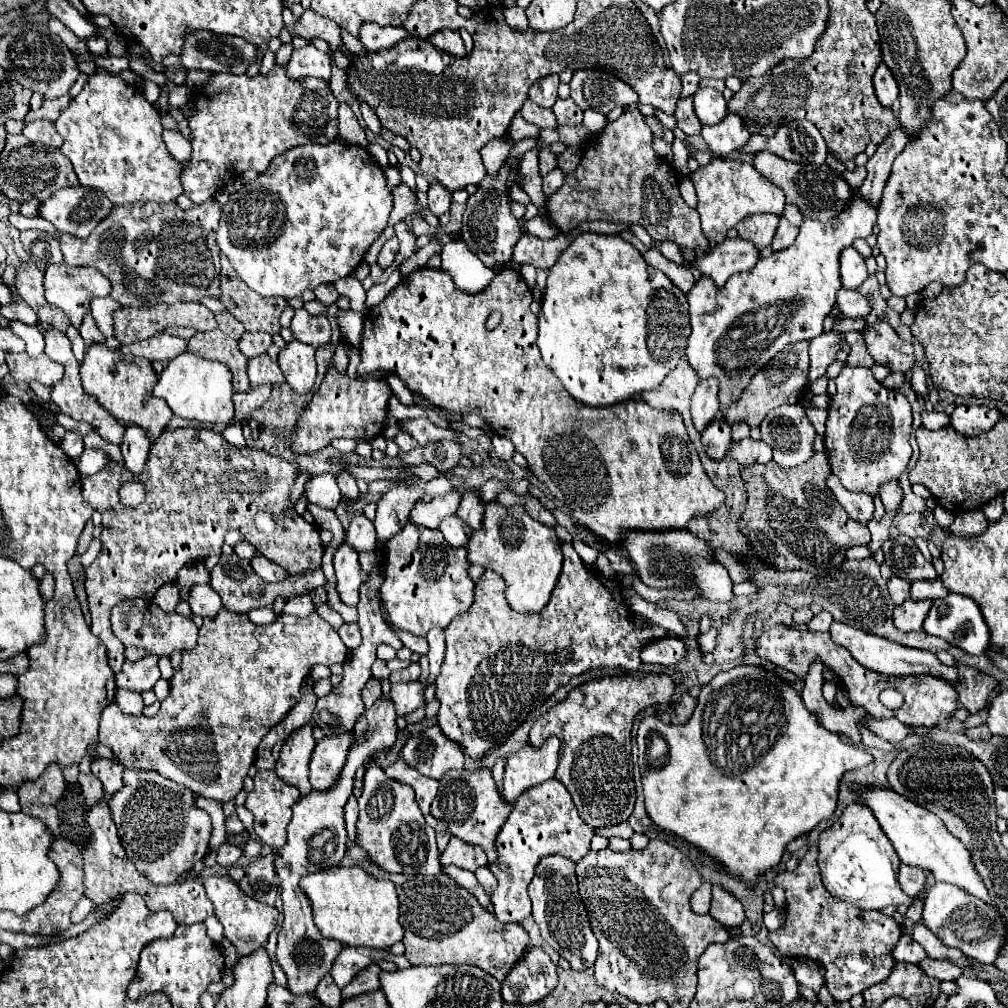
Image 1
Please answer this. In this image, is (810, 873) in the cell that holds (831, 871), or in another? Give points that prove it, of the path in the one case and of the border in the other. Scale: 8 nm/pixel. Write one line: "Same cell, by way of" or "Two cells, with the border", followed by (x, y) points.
Two cells, with the border (817, 845), (819, 847), (818, 865), (820, 866), (824, 887), (826, 887), (832, 897), (853, 905)

